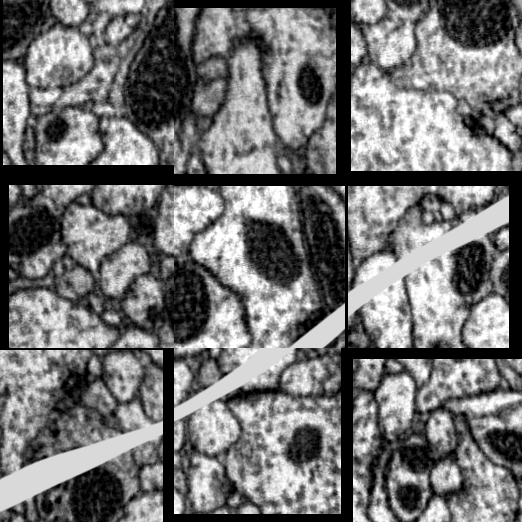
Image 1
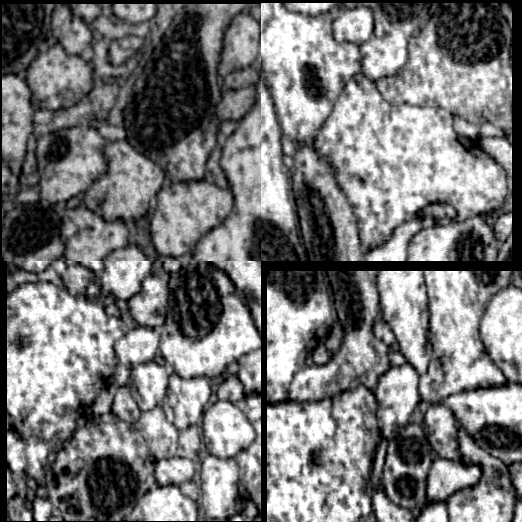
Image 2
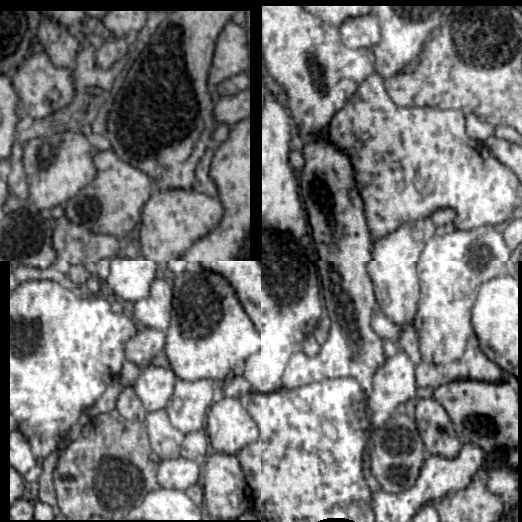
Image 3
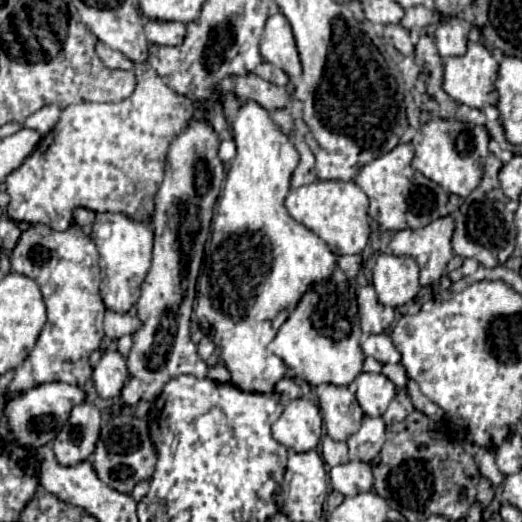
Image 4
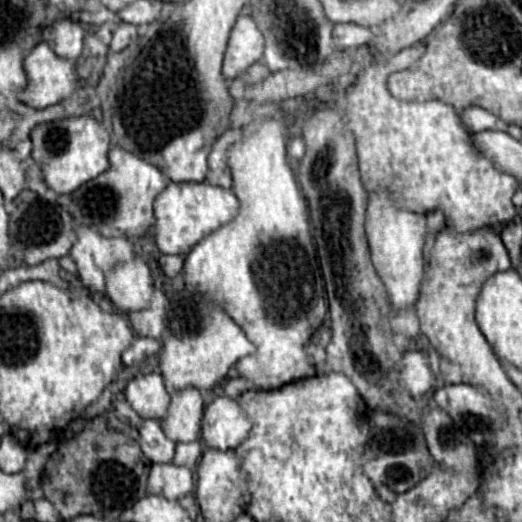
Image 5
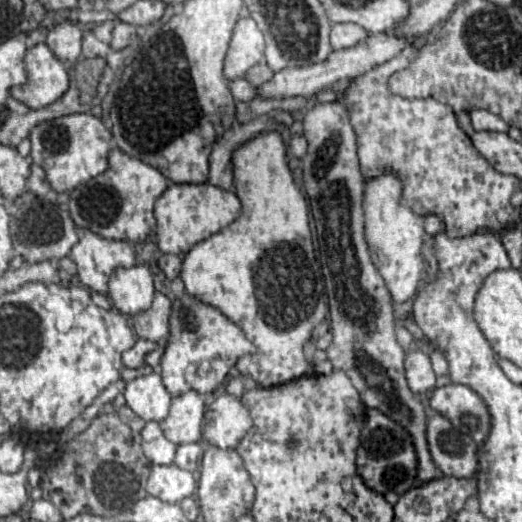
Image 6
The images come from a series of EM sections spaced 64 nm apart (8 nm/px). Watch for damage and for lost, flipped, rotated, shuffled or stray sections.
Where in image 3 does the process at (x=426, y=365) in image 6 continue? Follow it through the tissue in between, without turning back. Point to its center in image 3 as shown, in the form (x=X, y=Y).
(x=395, y=383)

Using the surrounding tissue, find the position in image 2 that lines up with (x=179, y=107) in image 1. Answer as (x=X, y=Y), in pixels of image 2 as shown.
(x=198, y=114)

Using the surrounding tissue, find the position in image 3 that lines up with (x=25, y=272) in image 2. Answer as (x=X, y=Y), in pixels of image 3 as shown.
(x=28, y=272)

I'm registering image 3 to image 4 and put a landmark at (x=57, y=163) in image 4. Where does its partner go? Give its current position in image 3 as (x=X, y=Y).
(x=464, y=168)

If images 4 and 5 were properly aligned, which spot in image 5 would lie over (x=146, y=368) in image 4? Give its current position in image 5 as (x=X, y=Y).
(x=375, y=368)

